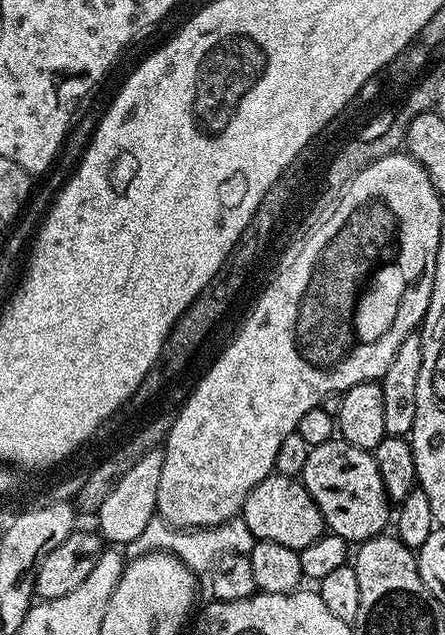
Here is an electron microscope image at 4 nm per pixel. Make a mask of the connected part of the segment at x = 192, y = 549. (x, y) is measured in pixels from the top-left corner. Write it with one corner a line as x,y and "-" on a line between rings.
157,516
146,524
142,536
134,536
134,540
126,543
126,554
129,559
141,558
143,554
163,552
173,554
178,560
185,562
193,572
211,571
225,556
229,554
247,554
252,551
254,539
250,528
246,528
243,517
231,518
220,526
206,526
199,530
186,530
171,526
163,518

